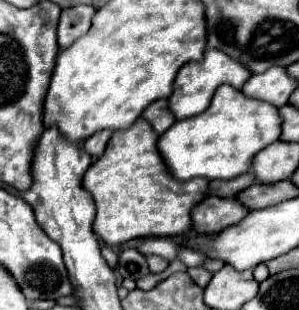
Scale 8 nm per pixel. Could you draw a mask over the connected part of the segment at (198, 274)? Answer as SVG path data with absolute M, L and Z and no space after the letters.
M199 266L199 268L189 268L187 272L189 272L189 276L191 276L201 288L205 288L205 284L209 284L209 280L211 280L211 276L213 276L213 274L211 274L209 270L205 270L203 266Z

